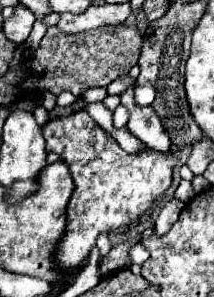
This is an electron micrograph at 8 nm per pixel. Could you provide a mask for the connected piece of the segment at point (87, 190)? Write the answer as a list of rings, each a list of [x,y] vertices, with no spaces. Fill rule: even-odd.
[[[86,111],[52,119],[42,127],[46,139],[46,151],[58,153],[60,159],[70,167],[76,189],[68,203],[68,227],[62,241],[56,247],[56,265],[66,273],[74,273],[82,267],[96,237],[106,231],[118,231],[138,223],[140,217],[152,207],[154,199],[164,195],[172,183],[172,169],[178,163],[174,151],[162,153],[154,149],[140,149],[138,153],[126,153]]]

